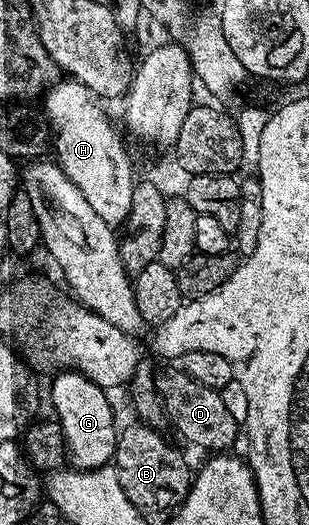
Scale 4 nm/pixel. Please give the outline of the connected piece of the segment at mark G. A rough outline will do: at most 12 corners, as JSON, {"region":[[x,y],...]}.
{"region":[[64,370],[50,398],[69,465],[96,470],[118,435],[107,391]]}

